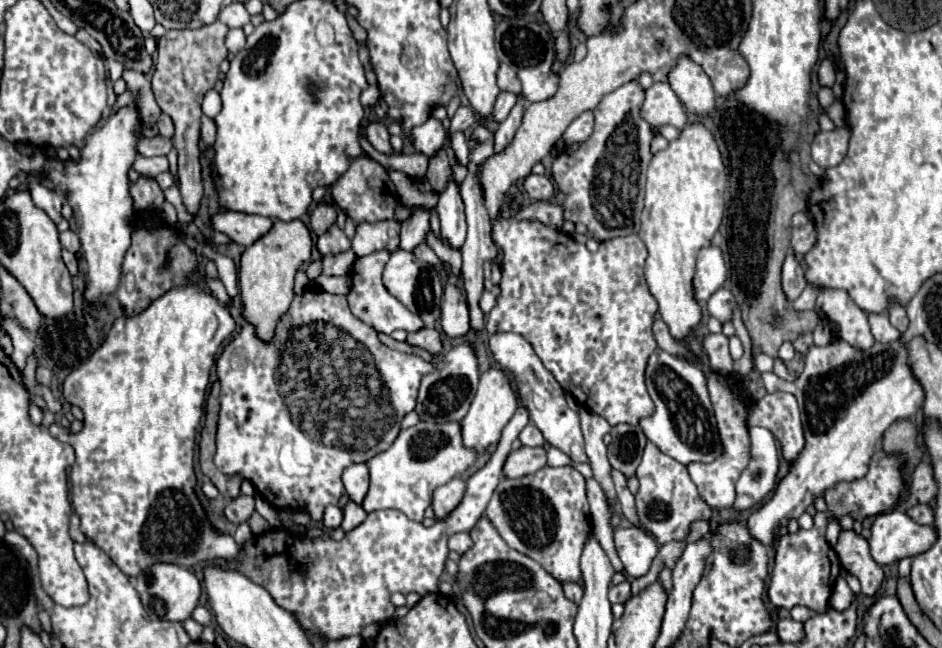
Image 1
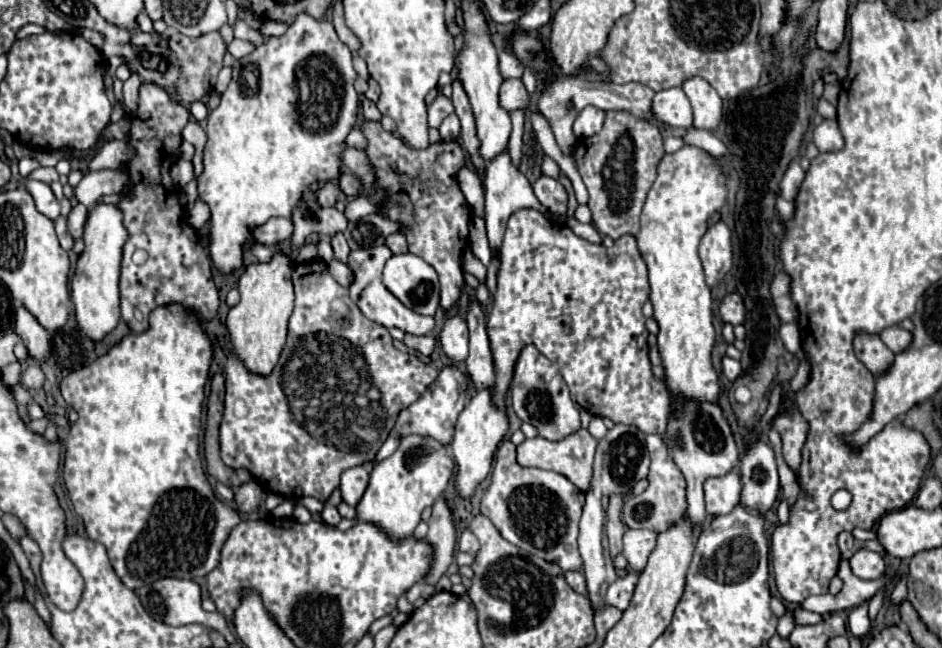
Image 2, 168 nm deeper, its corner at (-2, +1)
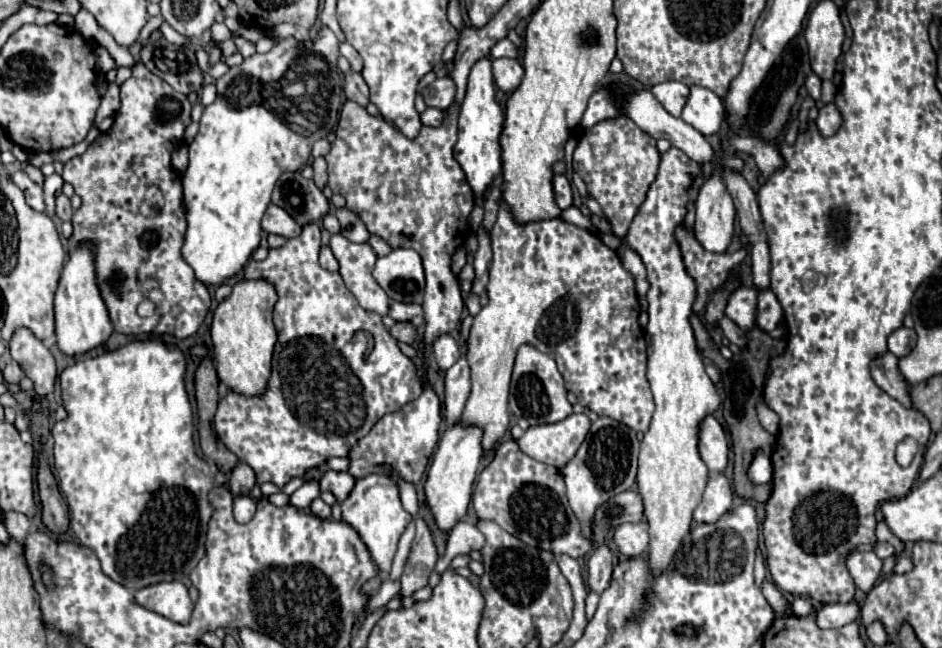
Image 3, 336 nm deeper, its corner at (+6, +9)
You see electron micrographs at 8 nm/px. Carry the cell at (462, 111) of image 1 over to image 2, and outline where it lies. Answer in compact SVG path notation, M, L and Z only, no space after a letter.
M452 113L444 119L444 123L440 125L440 137L444 141L456 141L460 137L460 121L458 121L458 115Z

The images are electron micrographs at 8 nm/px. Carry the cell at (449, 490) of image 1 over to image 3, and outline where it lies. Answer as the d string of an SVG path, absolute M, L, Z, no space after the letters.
M416 519L416 539L412 543L404 573L402 573L402 597L412 597L414 591L428 585L428 577L436 565L438 553L434 547L432 533L422 519Z

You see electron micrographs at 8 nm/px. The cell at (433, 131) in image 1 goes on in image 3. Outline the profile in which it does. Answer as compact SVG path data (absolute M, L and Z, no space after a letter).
M444 75L440 79L436 79L432 85L428 85L424 91L422 91L422 97L426 101L428 107L436 107L436 109L446 109L450 107L450 103L454 101L454 95L456 95L456 85L454 81L450 79L450 75Z

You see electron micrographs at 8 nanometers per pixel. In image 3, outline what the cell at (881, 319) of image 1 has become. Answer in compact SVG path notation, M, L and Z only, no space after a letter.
M900 327L896 329L890 337L888 337L888 349L890 353L894 353L898 359L906 357L912 349L912 345L916 343L916 333L908 327Z

